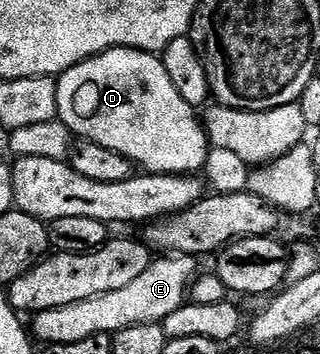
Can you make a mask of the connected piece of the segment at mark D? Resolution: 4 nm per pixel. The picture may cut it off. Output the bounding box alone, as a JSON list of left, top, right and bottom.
[57,46,208,174]

